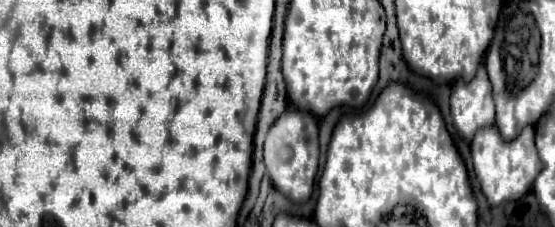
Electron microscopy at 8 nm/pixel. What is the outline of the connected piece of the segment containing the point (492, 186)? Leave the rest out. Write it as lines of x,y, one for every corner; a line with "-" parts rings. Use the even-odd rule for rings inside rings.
495,126
487,130
479,130
479,134
475,134
471,142
471,154
475,164
475,176
481,184
481,192
485,194
491,206
499,206
501,202
509,202
509,200
519,200
529,192
535,174
539,174
539,156
535,154
533,126
527,126
511,142
503,142

